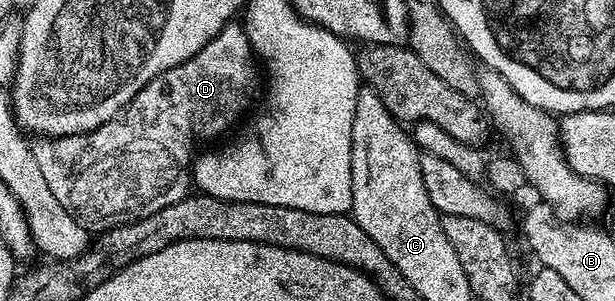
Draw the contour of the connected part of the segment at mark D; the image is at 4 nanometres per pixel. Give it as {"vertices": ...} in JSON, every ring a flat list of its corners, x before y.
{"vertices":[[236,20,227,22,222,32,210,39,197,54,190,56,190,60,150,79,128,101,123,111,110,121,85,134,67,134,61,138,37,137,32,142,34,160,38,160,42,177,50,192,54,192,58,204,69,210,74,218,118,226,122,222,150,216,166,208,166,204,188,197,190,167,194,161,192,145,196,138,216,138,226,133,239,120,240,113,248,106,248,93,256,86,256,70,258,74,252,45,243,25]]}

